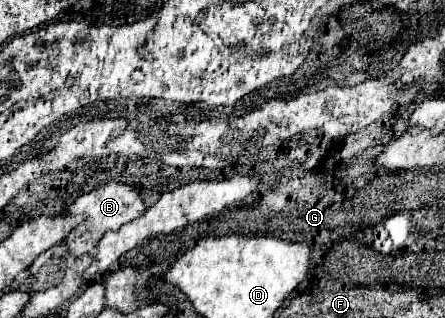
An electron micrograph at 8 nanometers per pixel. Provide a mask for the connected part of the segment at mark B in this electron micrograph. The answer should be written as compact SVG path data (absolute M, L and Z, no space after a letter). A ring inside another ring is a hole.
M102 185L102 187L94 189L92 193L78 197L74 203L70 203L64 209L64 215L84 215L86 221L80 223L76 229L72 229L70 235L62 243L68 247L68 251L72 251L72 255L92 253L96 243L100 241L100 237L106 231L118 231L124 223L130 223L132 219L140 217L140 213L144 209L146 207L144 207L140 195L136 191L132 191L128 185Z

